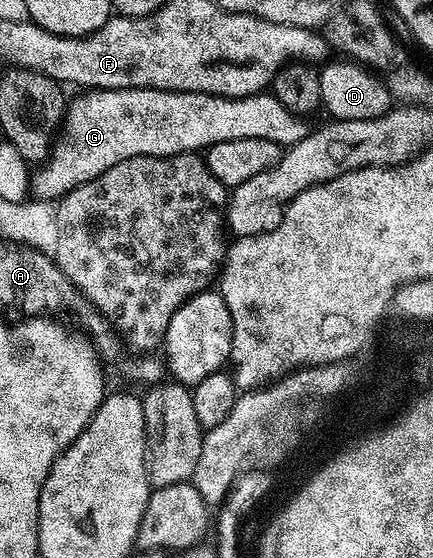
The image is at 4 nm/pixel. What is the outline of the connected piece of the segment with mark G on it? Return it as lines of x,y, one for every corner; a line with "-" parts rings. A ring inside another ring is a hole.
94,89
81,92
81,97
71,98
67,106
62,132
59,134
57,145
51,160
43,166
40,174
36,173
34,177
34,193
37,198
42,200
56,201
66,196
71,189
76,189
82,183
102,175
102,171
110,171
114,163
122,163
122,159
134,159
135,157
169,157
179,153
194,153
207,150
208,146
214,143
226,143
226,139
270,139
270,143
278,143
282,147
296,145
308,136
310,126
307,125
305,118
294,110
286,108
279,99
272,96
271,92
249,93
247,97
221,97
214,93
171,93
165,89

